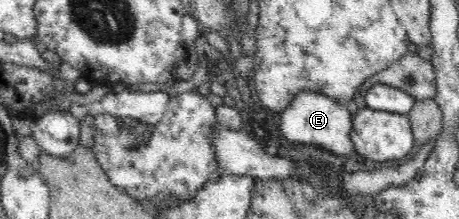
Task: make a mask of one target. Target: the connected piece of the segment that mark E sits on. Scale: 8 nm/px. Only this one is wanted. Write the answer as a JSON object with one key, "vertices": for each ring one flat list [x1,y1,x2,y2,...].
{"vertices":[[301,91,291,105,281,113,281,133,287,141,309,147,329,149,337,157,349,157,354,153,350,135,352,115,345,105,337,103,318,91]]}

